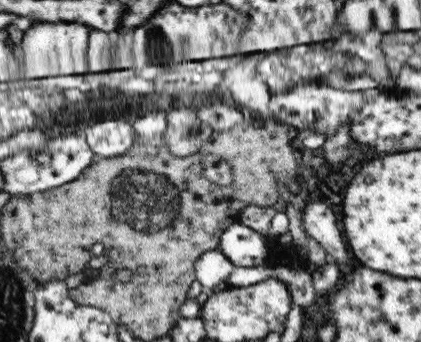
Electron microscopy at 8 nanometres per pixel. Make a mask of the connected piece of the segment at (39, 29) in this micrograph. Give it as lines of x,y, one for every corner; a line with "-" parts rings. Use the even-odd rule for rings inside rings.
35,23
25,31
18,48
21,75
27,79
43,79
57,75
83,75
90,73
88,48
90,28
79,23

